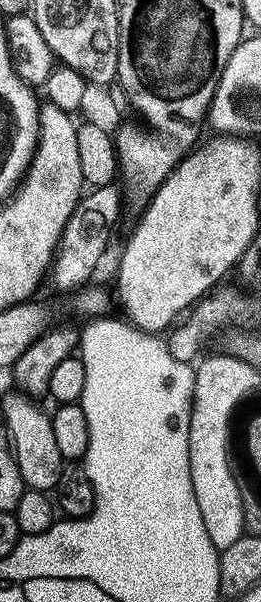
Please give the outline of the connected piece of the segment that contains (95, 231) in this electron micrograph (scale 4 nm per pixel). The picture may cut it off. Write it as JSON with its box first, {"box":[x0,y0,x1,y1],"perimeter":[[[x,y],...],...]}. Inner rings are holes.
{"box":[50,185,122,292],"perimeter":[[[117,185],[99,186],[85,193],[71,213],[70,220],[60,237],[56,256],[50,267],[50,282],[64,290],[74,292],[87,285],[95,272],[110,238],[110,226],[122,210],[122,192]]]}

